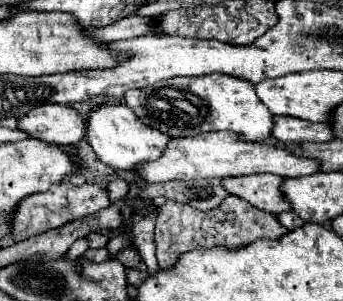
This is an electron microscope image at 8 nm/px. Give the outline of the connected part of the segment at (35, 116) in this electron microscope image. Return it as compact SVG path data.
M40 105L34 107L28 115L24 115L18 121L18 129L28 131L30 137L48 141L48 143L58 143L64 147L72 147L76 143L80 143L86 137L86 123L80 117L80 113L76 109L72 109L70 105Z

